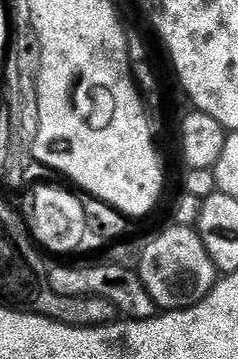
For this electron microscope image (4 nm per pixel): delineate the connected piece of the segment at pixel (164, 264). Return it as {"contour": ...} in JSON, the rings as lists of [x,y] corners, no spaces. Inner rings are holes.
{"contour":[[[170,225],[153,240],[148,240],[143,249],[143,261],[139,268],[143,285],[162,312],[182,311],[202,303],[219,281],[217,266],[211,261],[201,236],[193,227]]]}

